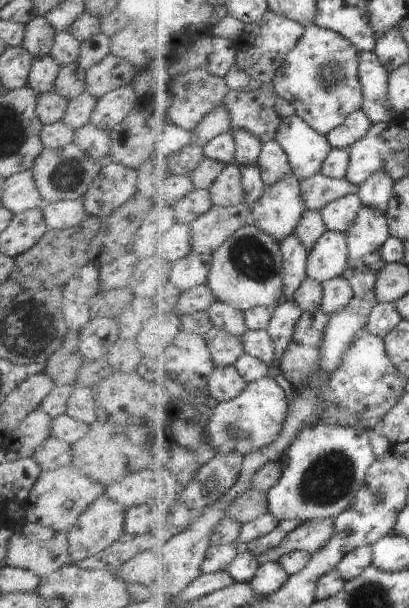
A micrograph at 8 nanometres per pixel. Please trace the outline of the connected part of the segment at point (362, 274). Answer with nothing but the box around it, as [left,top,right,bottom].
[343,204,392,302]

